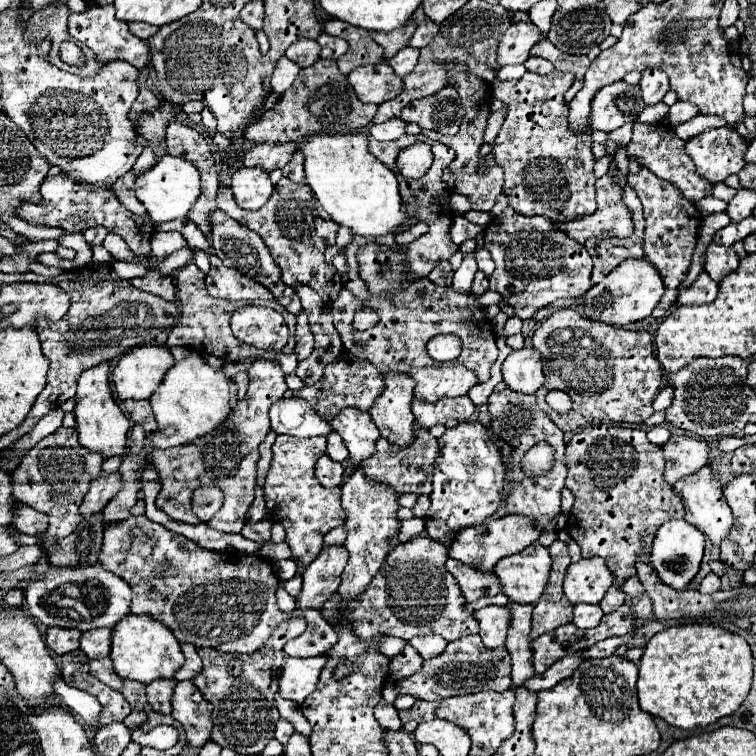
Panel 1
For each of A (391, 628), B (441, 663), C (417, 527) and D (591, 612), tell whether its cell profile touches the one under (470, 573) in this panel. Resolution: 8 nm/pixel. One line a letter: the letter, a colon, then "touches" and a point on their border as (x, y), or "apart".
A: touches (455, 580)
B: apart
C: apart
D: apart

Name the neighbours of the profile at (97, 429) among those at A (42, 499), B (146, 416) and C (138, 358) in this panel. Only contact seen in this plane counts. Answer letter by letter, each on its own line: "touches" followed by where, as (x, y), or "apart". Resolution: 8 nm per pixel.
A: touches (84, 447)
B: touches (126, 413)
C: touches (109, 375)

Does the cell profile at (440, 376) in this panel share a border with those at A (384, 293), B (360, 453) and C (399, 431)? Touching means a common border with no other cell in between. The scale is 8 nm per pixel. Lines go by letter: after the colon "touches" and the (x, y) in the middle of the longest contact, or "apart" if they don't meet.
A: touches (469, 369)
B: apart
C: touches (414, 384)

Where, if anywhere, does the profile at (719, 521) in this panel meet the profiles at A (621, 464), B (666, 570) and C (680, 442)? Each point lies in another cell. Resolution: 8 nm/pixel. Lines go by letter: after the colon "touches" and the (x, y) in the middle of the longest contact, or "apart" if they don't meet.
A: touches (681, 500)
B: touches (697, 528)
C: touches (691, 473)

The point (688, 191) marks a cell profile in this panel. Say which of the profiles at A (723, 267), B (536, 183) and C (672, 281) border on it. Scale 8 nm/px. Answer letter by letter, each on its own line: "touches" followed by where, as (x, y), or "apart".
A: apart
B: apart
C: touches (669, 183)

